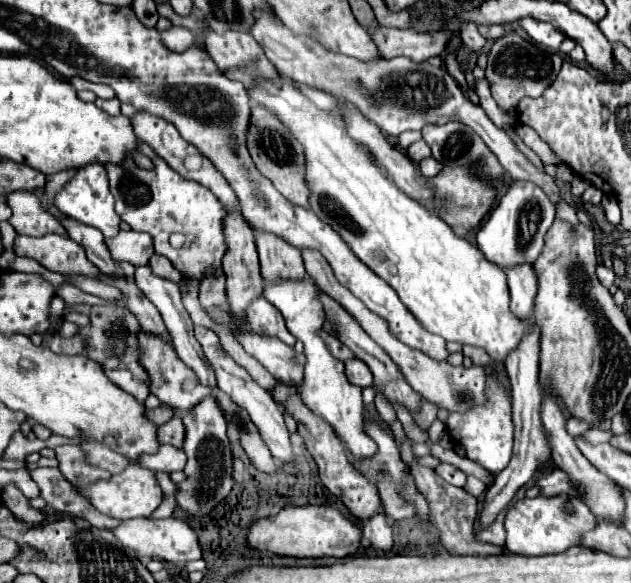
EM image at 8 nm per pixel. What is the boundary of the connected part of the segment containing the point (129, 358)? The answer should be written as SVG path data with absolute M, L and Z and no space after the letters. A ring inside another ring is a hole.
M106 303L106 305L96 305L90 309L90 323L84 327L78 327L78 333L74 337L70 339L60 335L48 337L46 347L60 355L72 355L72 357L82 355L100 365L116 365L116 367L102 367L106 377L112 383L116 383L120 389L128 391L138 403L144 403L146 397L150 395L150 377L140 363L140 357L142 357L140 343L138 343L140 329L142 327L136 321L136 315L128 307Z

